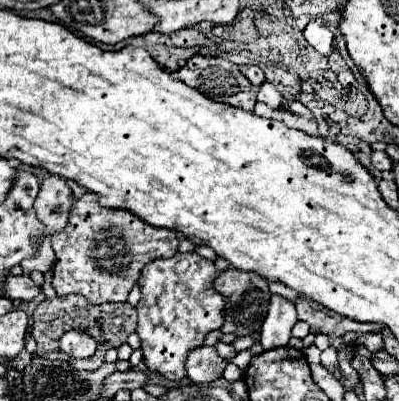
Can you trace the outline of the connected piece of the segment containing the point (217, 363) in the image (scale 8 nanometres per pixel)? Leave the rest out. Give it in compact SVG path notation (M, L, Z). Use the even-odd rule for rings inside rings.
M201 345L189 351L185 371L193 383L211 383L223 375L225 365L225 359L221 359L213 347Z

